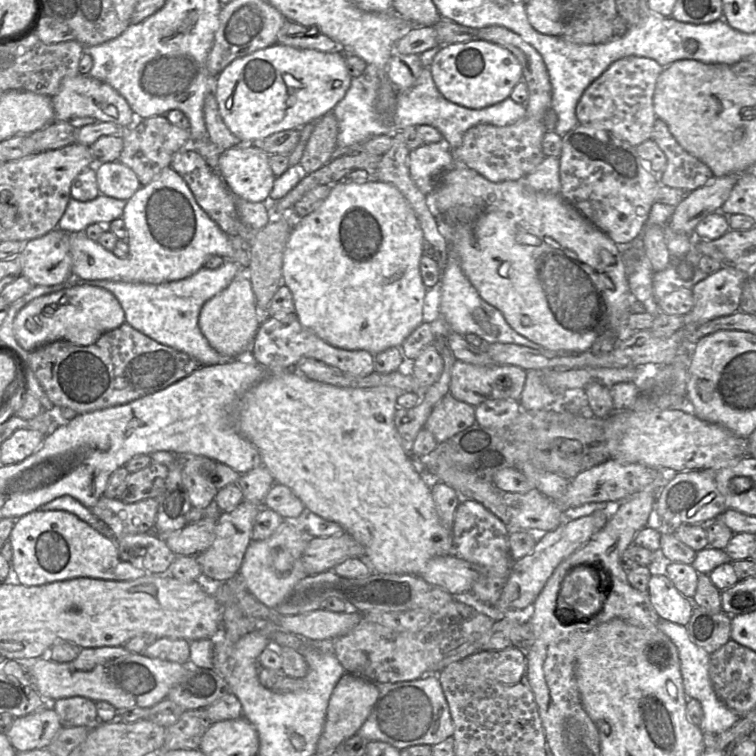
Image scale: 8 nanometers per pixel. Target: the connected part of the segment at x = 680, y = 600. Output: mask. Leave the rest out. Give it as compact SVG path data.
M666 574L652 575L647 592L653 609L661 620L681 626L688 624L695 605L675 588Z

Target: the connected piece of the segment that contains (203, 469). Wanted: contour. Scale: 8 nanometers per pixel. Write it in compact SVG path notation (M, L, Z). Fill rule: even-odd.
M187 456L182 470L182 481L192 507L205 510L215 500L217 462L204 456Z

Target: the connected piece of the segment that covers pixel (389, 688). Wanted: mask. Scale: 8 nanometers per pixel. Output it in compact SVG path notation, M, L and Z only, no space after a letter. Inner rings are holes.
M429 675L412 681L379 684L377 701L357 734L369 742L389 743L400 751L414 745L430 745L433 747L453 736L454 724L438 676Z

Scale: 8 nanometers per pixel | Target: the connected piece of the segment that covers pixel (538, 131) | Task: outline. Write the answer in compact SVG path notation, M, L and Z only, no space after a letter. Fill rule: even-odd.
M487 26L477 31L478 40L498 44L508 49L519 61L523 79L529 90L526 114L519 121L507 126L479 124L464 135L461 146L453 149L457 163L464 163L492 182L519 180L534 171L545 159L542 140L547 132L544 123L546 112L551 109L552 86L549 73L540 53L518 34L502 26Z

